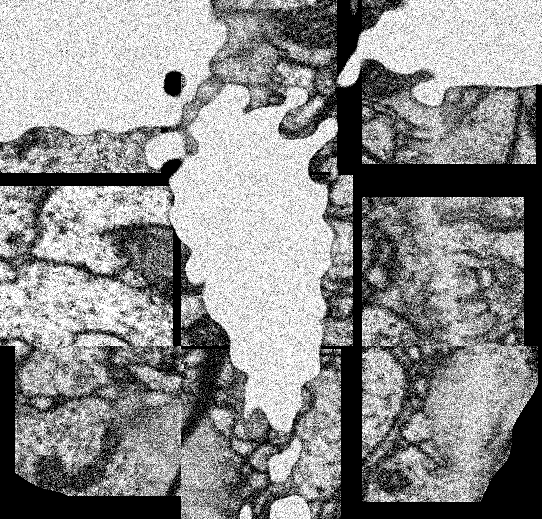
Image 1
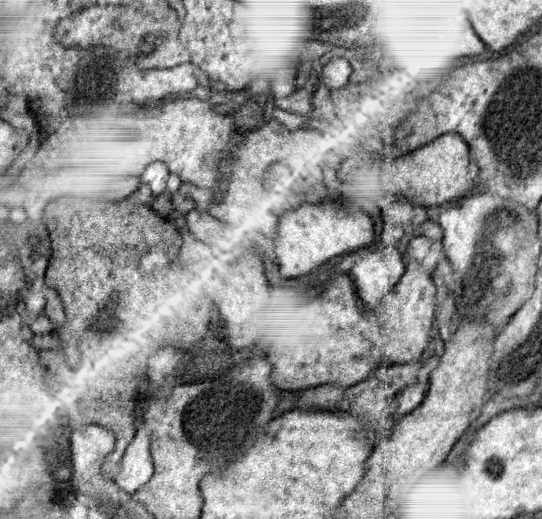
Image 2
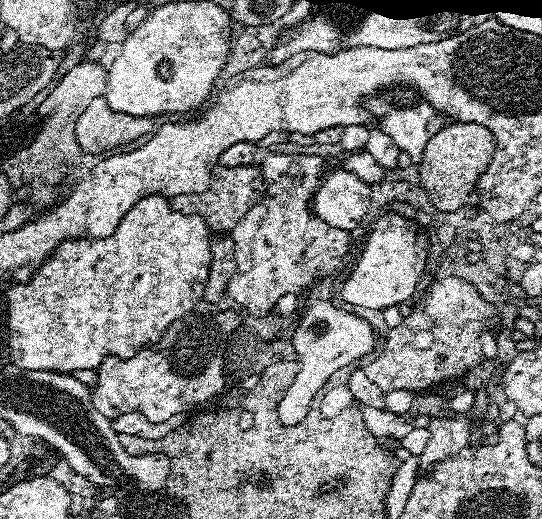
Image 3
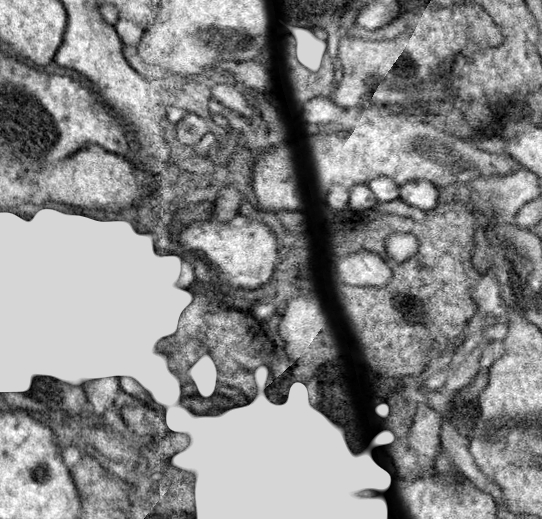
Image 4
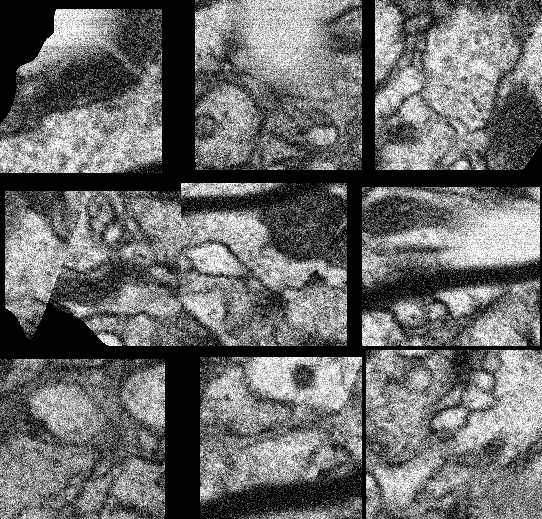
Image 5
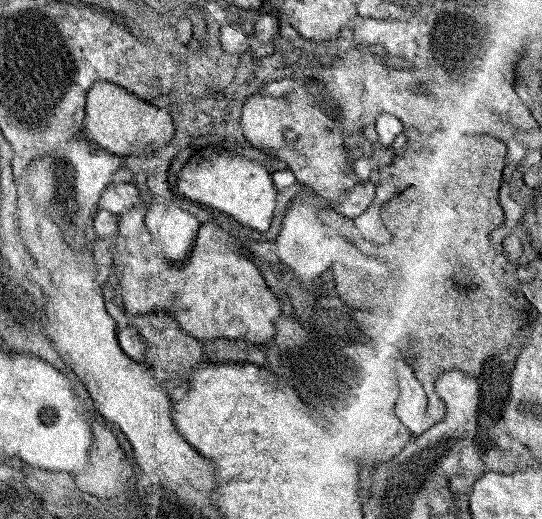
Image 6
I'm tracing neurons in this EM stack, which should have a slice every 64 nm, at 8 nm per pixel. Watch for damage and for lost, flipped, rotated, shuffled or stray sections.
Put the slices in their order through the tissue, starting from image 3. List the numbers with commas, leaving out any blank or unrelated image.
3, 6, 2, 5, 4, 1

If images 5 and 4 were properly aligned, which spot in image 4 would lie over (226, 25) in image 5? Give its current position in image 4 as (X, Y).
(209, 230)

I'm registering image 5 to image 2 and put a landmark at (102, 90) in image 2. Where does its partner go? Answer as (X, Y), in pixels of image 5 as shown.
(518, 494)

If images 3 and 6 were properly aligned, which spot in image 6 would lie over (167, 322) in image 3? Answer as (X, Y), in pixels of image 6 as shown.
(301, 402)

